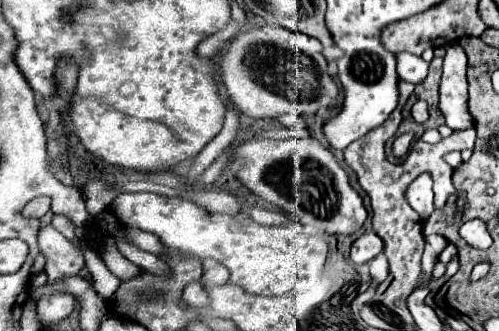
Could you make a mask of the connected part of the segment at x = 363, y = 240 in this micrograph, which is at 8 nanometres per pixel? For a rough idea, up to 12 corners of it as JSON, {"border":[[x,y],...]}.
{"border":[[376,233],[354,239],[350,259],[358,265],[374,259],[384,243]]}

